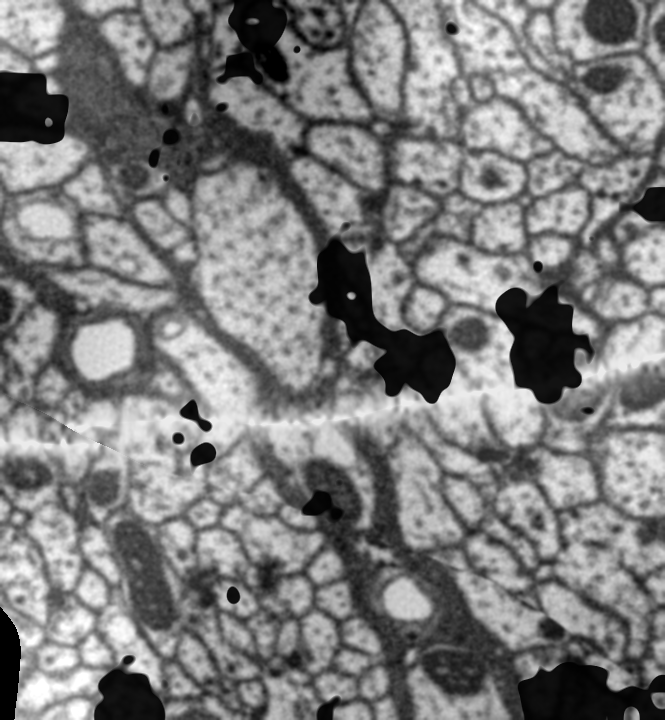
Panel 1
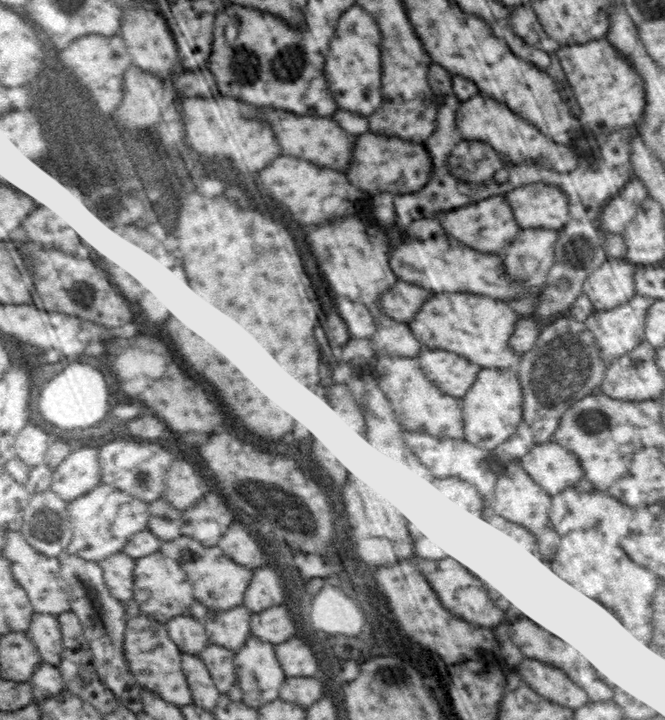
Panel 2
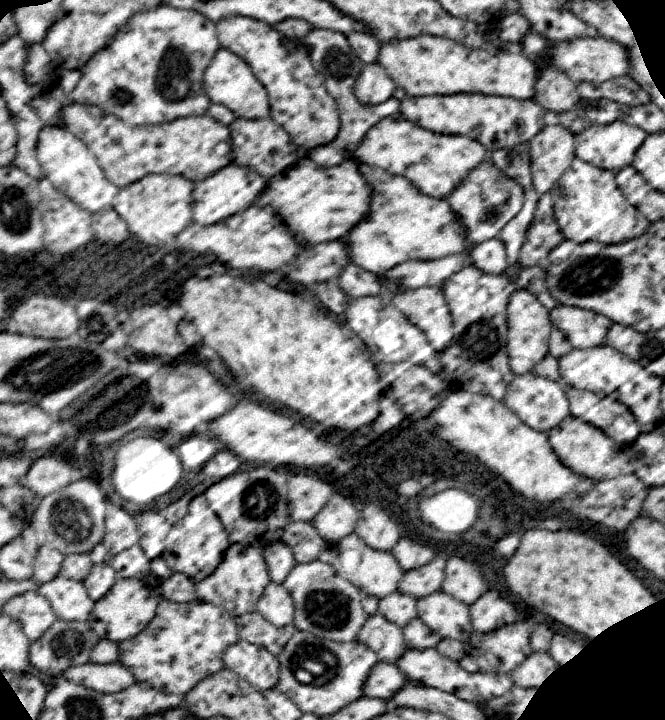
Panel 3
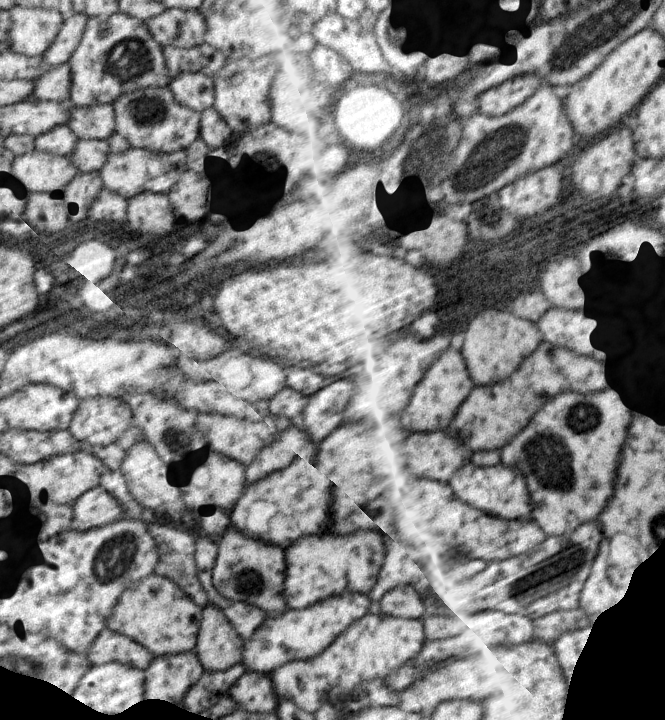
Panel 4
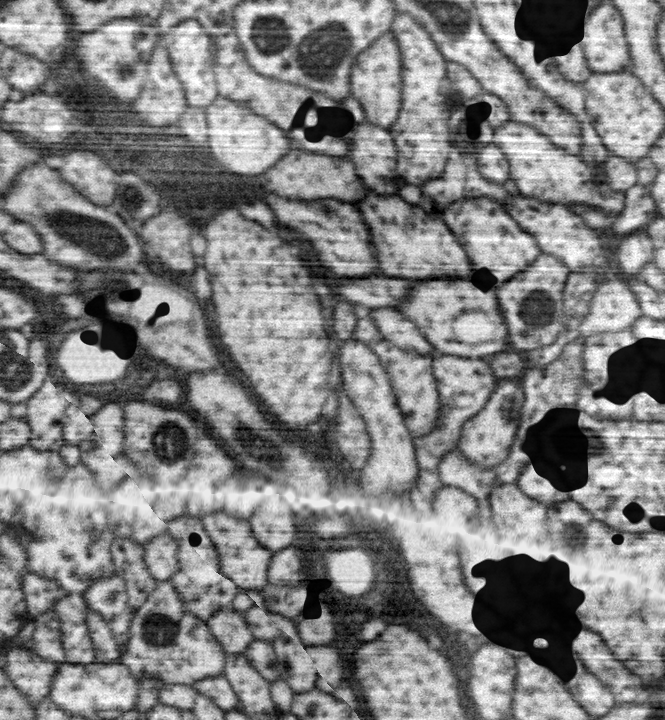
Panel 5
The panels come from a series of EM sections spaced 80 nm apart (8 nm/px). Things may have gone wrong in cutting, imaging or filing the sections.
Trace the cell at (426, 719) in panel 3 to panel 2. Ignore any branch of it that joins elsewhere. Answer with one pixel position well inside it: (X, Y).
(170, 716)

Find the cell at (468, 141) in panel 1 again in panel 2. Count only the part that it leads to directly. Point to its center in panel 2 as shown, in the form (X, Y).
(480, 119)

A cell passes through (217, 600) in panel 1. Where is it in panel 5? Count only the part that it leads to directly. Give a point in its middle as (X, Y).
(230, 627)

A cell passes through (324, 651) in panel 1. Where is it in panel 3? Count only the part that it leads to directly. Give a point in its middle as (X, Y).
(447, 616)

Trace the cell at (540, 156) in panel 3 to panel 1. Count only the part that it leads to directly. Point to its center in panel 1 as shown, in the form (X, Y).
(619, 299)

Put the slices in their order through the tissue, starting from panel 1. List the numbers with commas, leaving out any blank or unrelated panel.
1, 2, 5, 4, 3

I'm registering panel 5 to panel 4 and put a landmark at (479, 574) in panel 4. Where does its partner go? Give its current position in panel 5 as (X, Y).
(456, 62)

